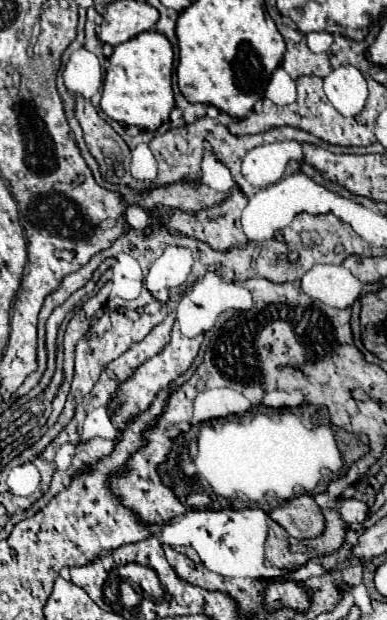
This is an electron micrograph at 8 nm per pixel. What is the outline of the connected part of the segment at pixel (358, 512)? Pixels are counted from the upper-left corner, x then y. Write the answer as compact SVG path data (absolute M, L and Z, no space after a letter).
M341 500L341 508L339 508L339 514L343 518L343 522L347 522L349 526L351 524L363 524L363 520L367 518L367 512L369 512L369 506L361 500Z

